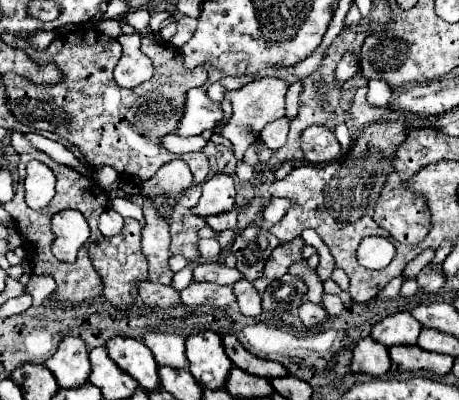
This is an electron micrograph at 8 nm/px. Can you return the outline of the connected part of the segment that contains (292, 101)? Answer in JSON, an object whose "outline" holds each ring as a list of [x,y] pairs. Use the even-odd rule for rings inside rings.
{"outline":[[[295,82],[289,86],[286,93],[285,117],[290,121],[296,118],[298,114],[298,109],[300,106],[299,95],[301,88],[303,88],[303,86],[301,86],[301,82]]]}

